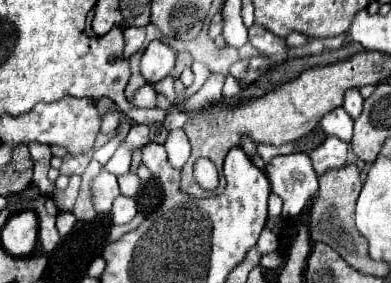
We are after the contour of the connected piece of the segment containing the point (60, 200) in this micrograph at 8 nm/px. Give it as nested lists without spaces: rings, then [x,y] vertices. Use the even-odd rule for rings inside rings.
[[[71,176],[71,182],[69,182],[67,190],[61,192],[61,194],[57,194],[55,204],[57,204],[59,210],[69,212],[73,208],[73,202],[75,202],[75,198],[79,194],[79,184],[81,184],[81,176]]]

